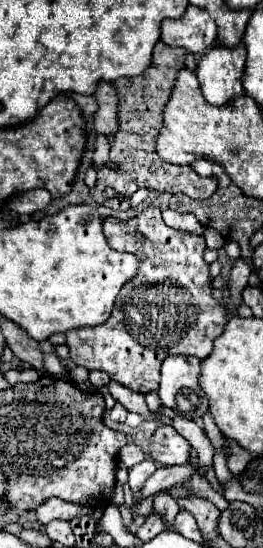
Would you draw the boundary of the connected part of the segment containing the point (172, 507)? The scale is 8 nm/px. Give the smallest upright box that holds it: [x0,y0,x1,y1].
[154,491,180,529]

